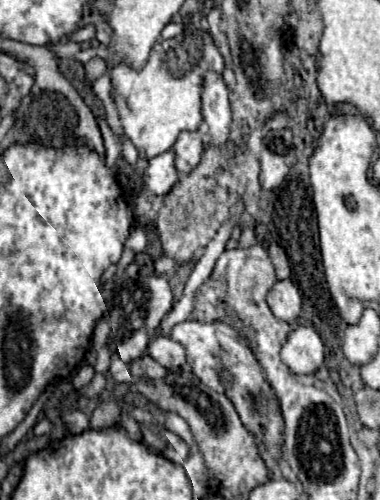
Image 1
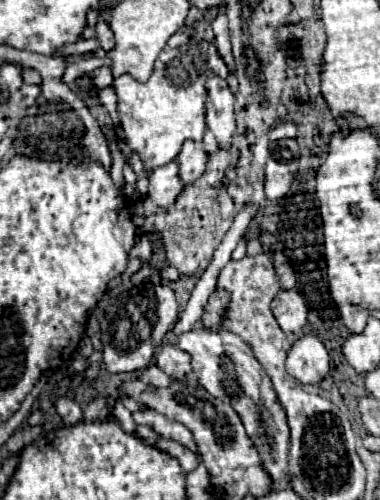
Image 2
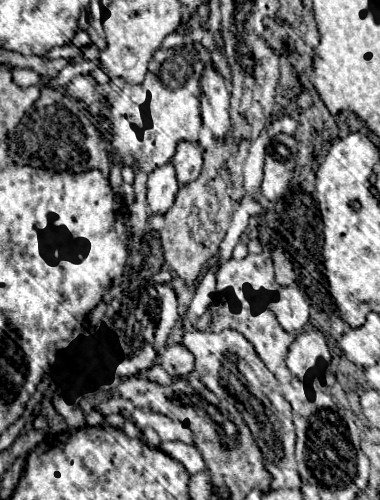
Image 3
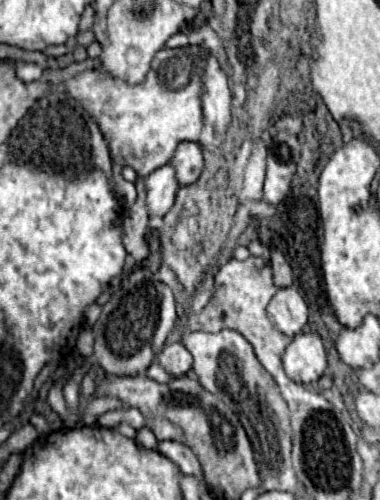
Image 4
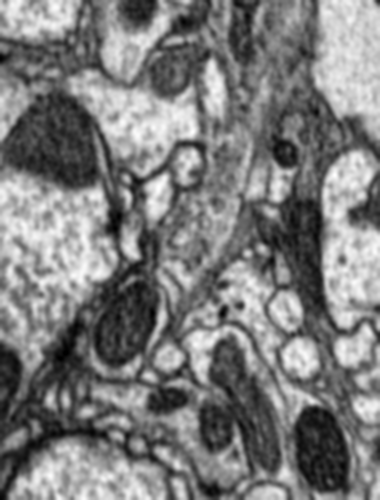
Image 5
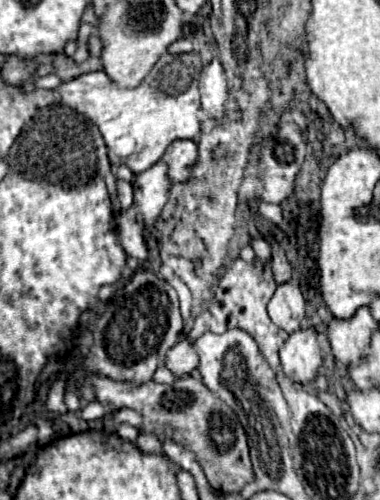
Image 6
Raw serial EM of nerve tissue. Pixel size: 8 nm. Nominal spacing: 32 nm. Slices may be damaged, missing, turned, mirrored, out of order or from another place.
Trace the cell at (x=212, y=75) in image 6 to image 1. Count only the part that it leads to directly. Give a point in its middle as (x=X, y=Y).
(x=217, y=108)

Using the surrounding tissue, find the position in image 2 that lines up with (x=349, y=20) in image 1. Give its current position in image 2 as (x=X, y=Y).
(x=355, y=30)

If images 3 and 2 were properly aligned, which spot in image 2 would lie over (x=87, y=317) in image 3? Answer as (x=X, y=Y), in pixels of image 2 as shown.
(x=86, y=315)

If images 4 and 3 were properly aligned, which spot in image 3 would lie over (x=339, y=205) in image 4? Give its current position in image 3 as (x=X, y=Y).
(x=338, y=202)

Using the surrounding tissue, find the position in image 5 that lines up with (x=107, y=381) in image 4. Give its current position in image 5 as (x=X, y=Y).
(x=100, y=385)

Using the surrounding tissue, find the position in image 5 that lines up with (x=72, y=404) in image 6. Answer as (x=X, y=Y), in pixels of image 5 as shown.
(x=65, y=403)

